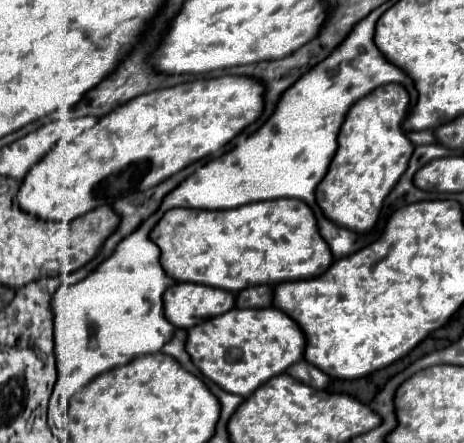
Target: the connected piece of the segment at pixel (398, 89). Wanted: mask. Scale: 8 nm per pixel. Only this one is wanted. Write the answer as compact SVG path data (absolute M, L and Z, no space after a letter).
M390 83L374 89L350 107L338 135L338 151L326 177L316 187L316 203L336 225L354 233L368 233L376 225L384 199L408 169L414 153L414 145L402 129L408 105L410 95L406 87Z

